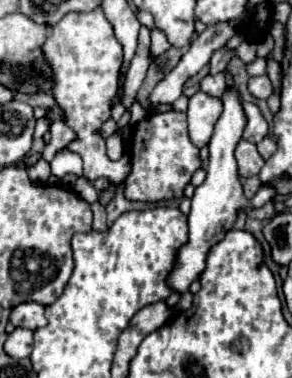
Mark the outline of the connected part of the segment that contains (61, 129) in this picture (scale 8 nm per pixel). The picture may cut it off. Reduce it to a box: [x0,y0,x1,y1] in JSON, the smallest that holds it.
[43,121,77,161]

